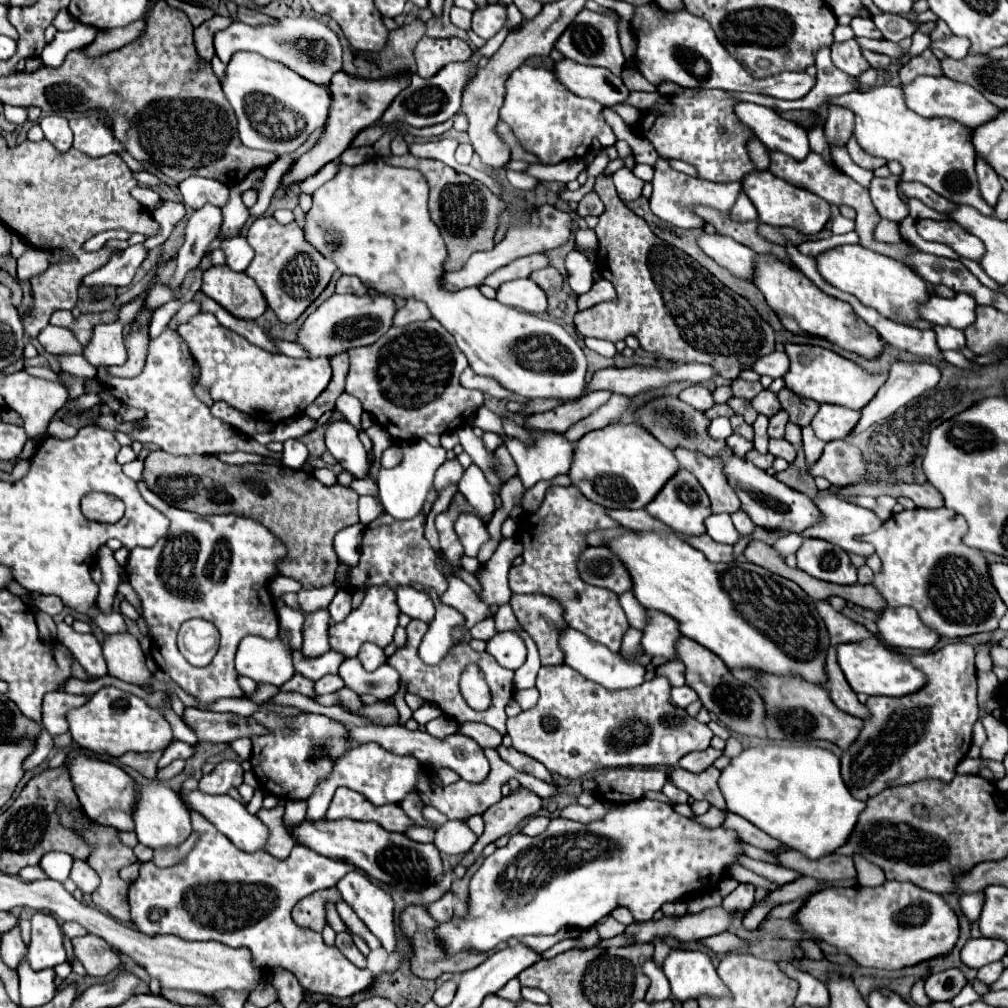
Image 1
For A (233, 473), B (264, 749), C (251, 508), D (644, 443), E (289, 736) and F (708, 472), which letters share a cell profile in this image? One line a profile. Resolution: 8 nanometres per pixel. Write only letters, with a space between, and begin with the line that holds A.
A C
B E
D
F

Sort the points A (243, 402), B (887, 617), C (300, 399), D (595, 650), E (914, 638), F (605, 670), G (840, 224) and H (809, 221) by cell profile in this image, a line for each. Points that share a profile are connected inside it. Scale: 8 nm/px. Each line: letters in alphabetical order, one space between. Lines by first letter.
A C
B E
D F
G
H

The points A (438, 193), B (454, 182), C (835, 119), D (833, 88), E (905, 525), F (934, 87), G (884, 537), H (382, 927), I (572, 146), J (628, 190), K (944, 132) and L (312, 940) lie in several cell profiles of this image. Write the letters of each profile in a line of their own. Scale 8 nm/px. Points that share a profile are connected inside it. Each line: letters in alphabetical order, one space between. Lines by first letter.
A B
C
D
E G
F
H
I
J
K
L

